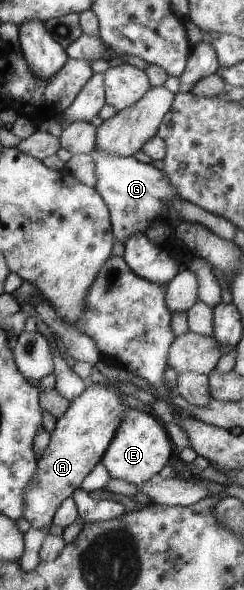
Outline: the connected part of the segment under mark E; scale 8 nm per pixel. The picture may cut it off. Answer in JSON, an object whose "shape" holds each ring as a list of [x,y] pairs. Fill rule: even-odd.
{"shape":[[[129,408],[122,416],[120,428],[103,456],[102,463],[111,478],[126,480],[130,484],[139,486],[155,478],[154,474],[158,474],[166,466],[170,454],[172,454],[172,444],[158,418],[152,418],[150,414],[144,414],[144,411]]]}

